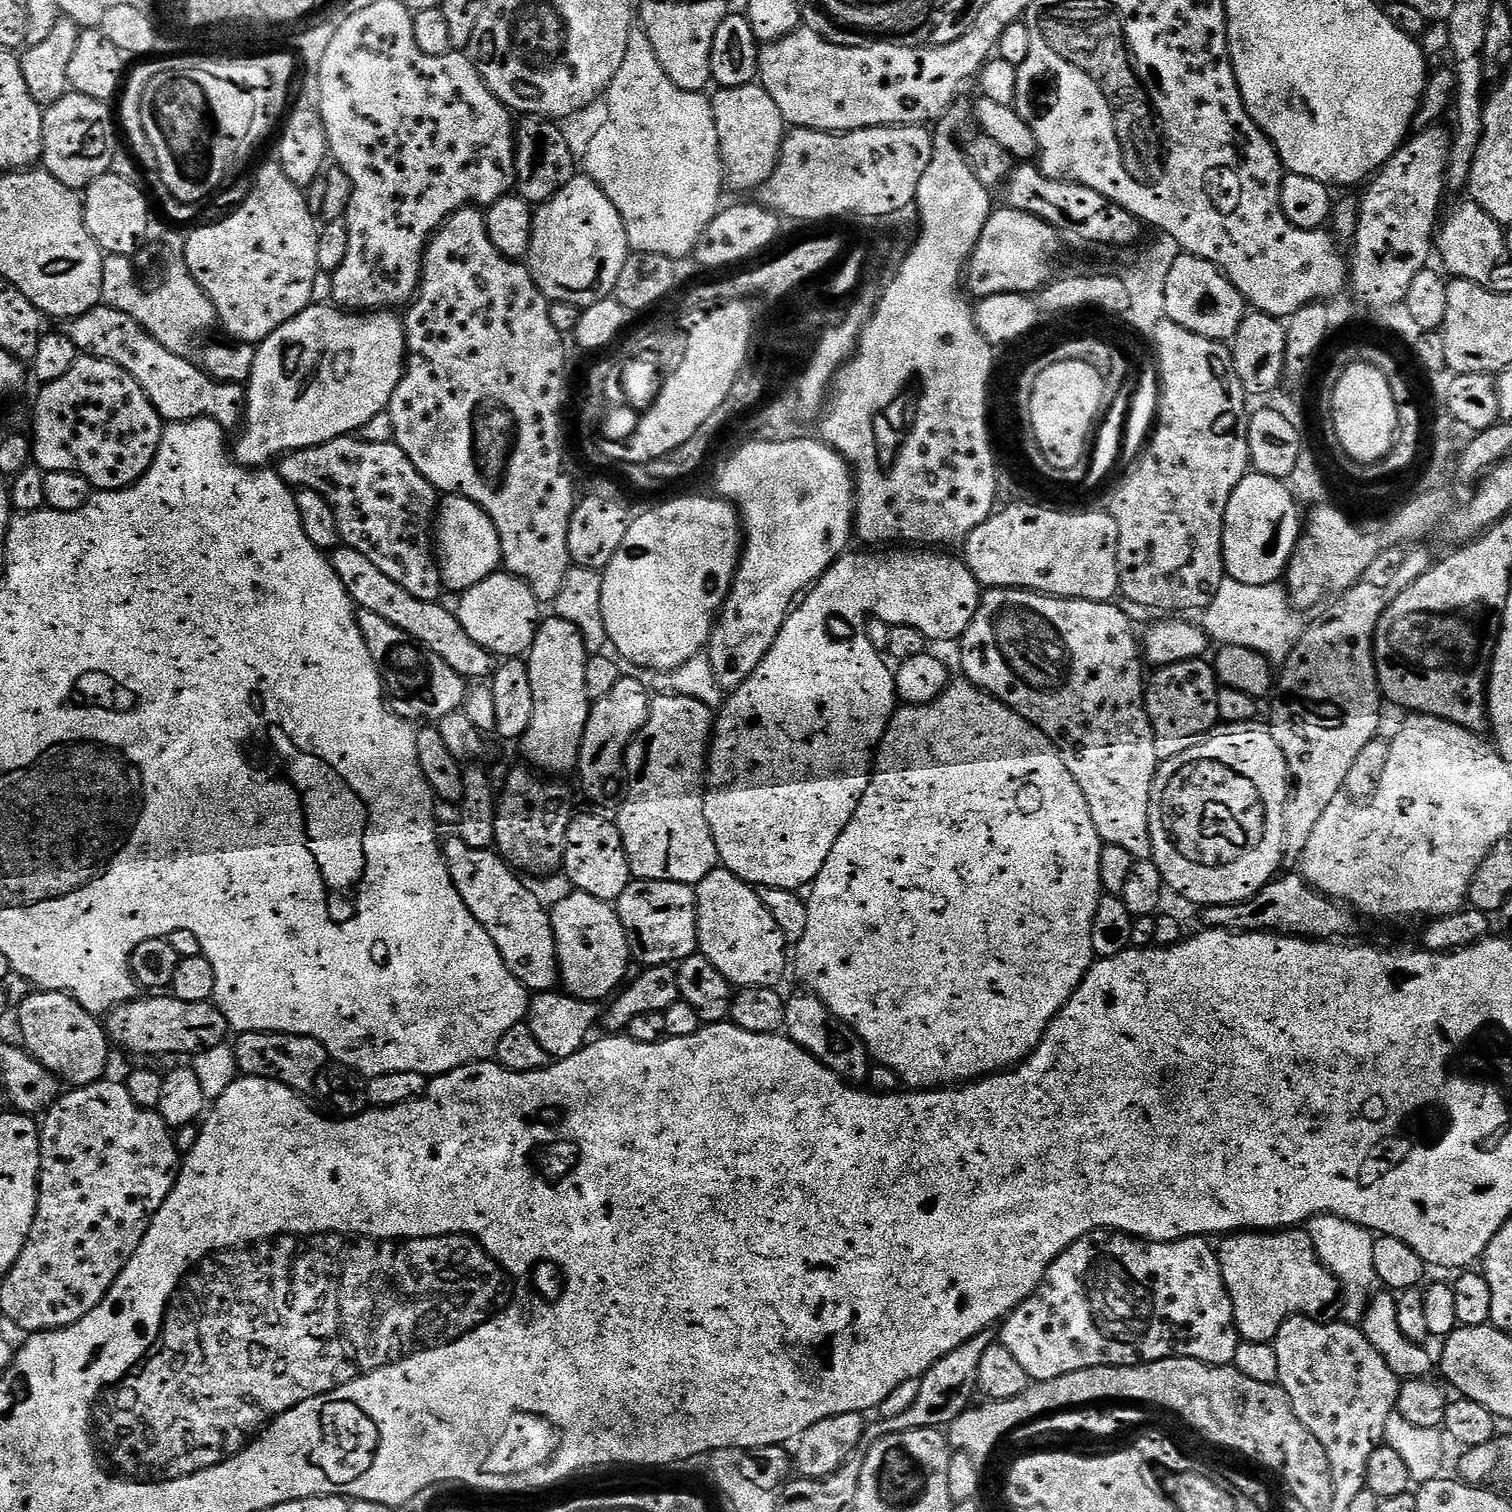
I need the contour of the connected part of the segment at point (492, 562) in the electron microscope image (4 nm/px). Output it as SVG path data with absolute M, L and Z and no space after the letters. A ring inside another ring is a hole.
M464 496L443 497L434 524L434 552L437 557L441 585L463 594L484 581L501 565L501 542L492 519Z

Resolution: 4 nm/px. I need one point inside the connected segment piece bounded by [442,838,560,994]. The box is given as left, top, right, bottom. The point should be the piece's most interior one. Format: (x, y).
(510, 913)

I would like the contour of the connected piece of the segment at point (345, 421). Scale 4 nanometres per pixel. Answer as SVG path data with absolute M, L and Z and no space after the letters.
M316 302L302 309L293 320L286 322L281 328L274 330L274 334L270 334L265 340L260 341L254 358L254 370L250 374L246 385L244 418L242 427L238 432L240 437L236 440L236 448L234 444L235 463L241 464L243 468L260 470L265 466L271 465L268 463L272 459L273 463L277 458L286 456L290 452L297 452L303 448L313 448L319 444L337 440L339 436L350 436L359 433L360 428L366 426L366 422L370 422L370 418L374 418L379 412L387 409L398 382L403 378L408 347L404 341L404 321L395 311L372 310L367 314L353 314L351 311L341 310L339 307L325 304Z

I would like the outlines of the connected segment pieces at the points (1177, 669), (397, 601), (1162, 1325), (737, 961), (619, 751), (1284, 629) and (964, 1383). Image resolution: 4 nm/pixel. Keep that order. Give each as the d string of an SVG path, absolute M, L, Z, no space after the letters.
M1207 659L1174 662L1157 667L1144 689L1144 709L1148 711L1157 757L1177 756L1183 748L1211 733L1221 723L1218 714L1220 688L1216 669Z
M340 546L331 553L330 559L332 569L338 574L342 586L346 586L348 596L357 609L370 610L370 614L378 614L378 618L386 618L386 622L406 630L406 634L418 638L418 642L434 650L434 654L438 654L438 658L442 658L442 662L446 662L450 670L454 670L465 680L480 682L491 677L494 671L492 653L478 646L478 642L474 642L474 638L470 638L470 634L462 630L462 622L453 609L451 612L450 609L443 608L443 603L406 594L406 590L402 590L398 582L386 578L386 574L382 574L382 570L378 570L378 566L370 562L370 558L358 554L358 550Z
M1112 1234L1107 1238L1085 1238L1071 1244L1050 1266L1044 1280L1036 1287L1036 1293L1021 1304L999 1329L999 1339L1014 1354L1014 1358L1022 1370L1026 1370L1029 1381L1053 1380L1066 1374L1074 1374L1087 1368L1133 1368L1136 1364L1153 1364L1156 1360L1168 1360L1172 1356L1184 1356L1187 1360L1197 1360L1203 1364L1211 1364L1213 1368L1231 1365L1236 1358L1238 1346L1242 1343L1234 1322L1234 1306L1230 1302L1230 1294L1224 1285L1220 1273L1220 1261L1217 1253L1212 1252L1175 1252L1170 1244L1149 1244L1123 1234Z
M723 866L706 874L695 890L699 955L705 956L737 989L775 989L784 976L784 967L789 967L790 956L784 953L786 941L782 930L770 918L770 910L762 906L759 891Z
M621 676L610 691L598 698L588 709L586 734L582 734L578 777L584 792L596 804L604 804L607 800L615 801L622 792L621 775L624 758L632 739L642 730L646 718L650 714L652 696L650 689L642 686L635 678Z
M1227 576L1210 606L1203 611L1203 616L1202 627L1211 641L1218 641L1222 646L1228 644L1252 649L1262 653L1272 664L1282 664L1289 657L1306 627L1281 583L1248 586Z
M961 1350L951 1352L946 1358L942 1358L935 1366L921 1376L918 1381L920 1389L916 1392L916 1398L912 1406L902 1415L890 1420L884 1420L881 1424L871 1425L870 1432L873 1437L891 1436L894 1432L906 1430L922 1430L923 1428L947 1429L949 1424L955 1422L963 1412L973 1407L972 1396L977 1395L976 1383L978 1382L978 1362L982 1362L982 1351Z

